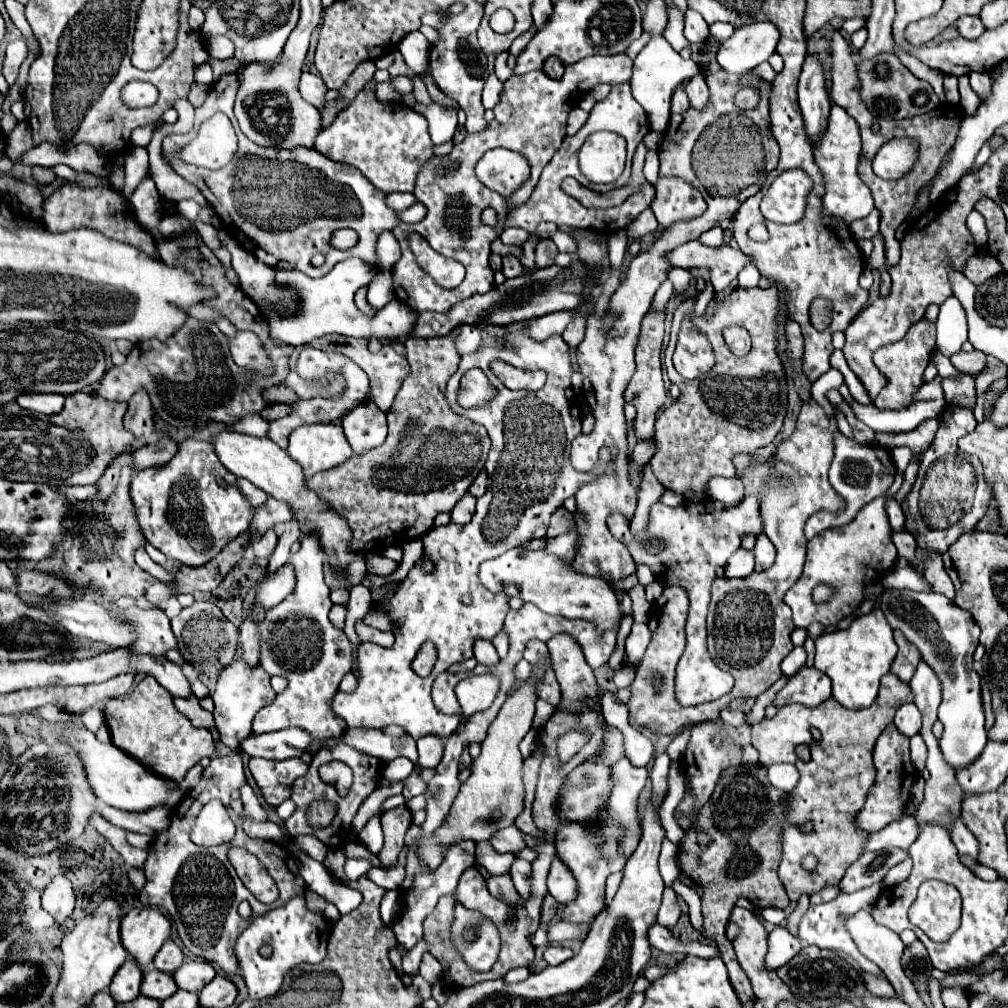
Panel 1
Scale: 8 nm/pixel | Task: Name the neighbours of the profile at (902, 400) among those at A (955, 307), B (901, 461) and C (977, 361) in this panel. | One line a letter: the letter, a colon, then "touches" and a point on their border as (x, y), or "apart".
A: touches (935, 336)
B: apart
C: apart

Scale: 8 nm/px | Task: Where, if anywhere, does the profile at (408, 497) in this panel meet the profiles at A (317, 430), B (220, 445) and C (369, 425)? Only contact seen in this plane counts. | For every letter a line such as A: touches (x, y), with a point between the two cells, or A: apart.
A: touches (332, 467)
B: touches (333, 513)
C: touches (379, 444)

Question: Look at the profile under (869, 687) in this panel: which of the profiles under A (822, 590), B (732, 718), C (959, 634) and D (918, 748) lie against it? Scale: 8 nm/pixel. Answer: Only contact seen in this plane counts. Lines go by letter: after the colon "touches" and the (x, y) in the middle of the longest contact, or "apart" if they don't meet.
A: apart
B: apart
C: touches (885, 617)
D: apart

